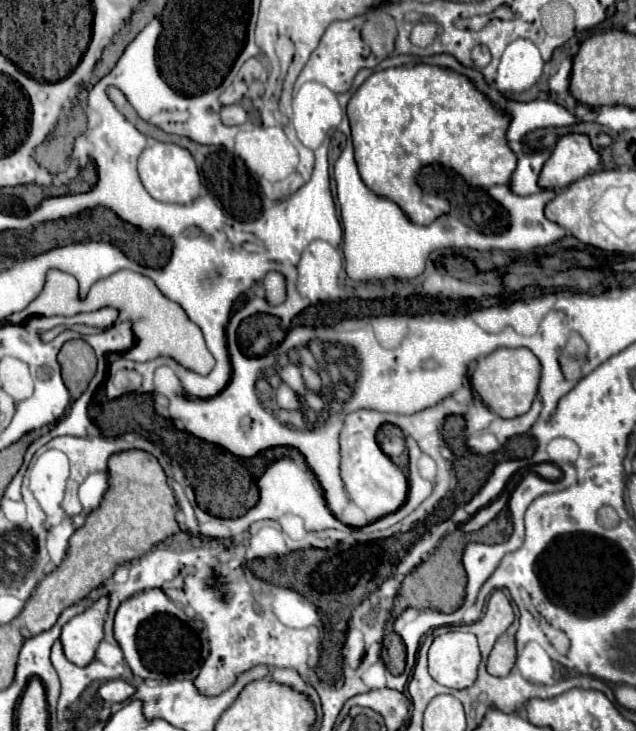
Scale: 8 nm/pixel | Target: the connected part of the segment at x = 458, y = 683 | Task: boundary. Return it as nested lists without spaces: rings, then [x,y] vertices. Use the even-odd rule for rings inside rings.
[[[446,632],[428,650],[430,676],[448,688],[470,688],[478,678],[482,654],[470,632]]]

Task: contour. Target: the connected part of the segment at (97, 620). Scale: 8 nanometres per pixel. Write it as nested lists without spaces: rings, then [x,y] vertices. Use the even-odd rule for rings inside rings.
[[[108,596],[98,598],[88,610],[74,616],[62,628],[62,648],[70,662],[76,666],[88,666],[94,660],[96,648],[104,638],[104,618],[108,612]]]

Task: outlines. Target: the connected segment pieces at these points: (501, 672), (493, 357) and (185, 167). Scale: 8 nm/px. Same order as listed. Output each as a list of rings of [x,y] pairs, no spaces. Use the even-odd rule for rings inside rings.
[[[512,624],[504,636],[500,636],[488,658],[488,672],[492,676],[508,676],[516,664],[516,630],[518,624]]]
[[[498,348],[478,360],[472,374],[472,386],[482,402],[502,418],[516,418],[530,410],[540,384],[540,360],[528,348]]]
[[[156,142],[148,146],[138,158],[138,174],[144,188],[150,192],[150,196],[160,202],[188,204],[198,196],[198,190],[200,190],[200,174],[192,154],[176,144]]]

